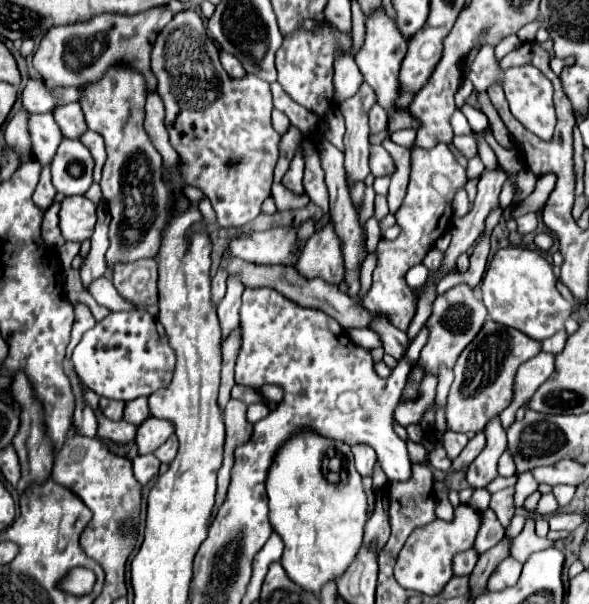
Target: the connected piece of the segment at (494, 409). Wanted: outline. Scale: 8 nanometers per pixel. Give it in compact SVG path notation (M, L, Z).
M488 320L478 336L466 346L454 366L454 382L446 404L446 430L480 432L490 416L498 416L514 398L514 378L520 364L542 352L542 342L518 334L494 320Z

